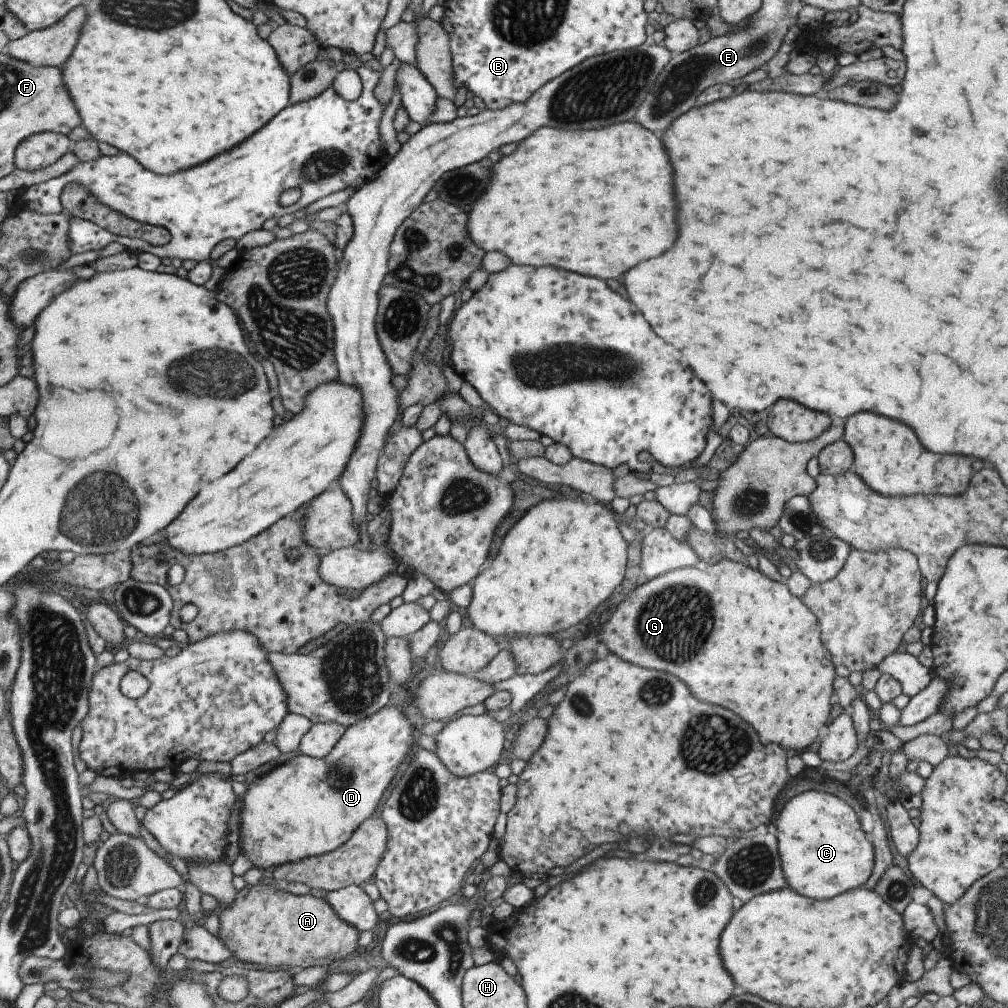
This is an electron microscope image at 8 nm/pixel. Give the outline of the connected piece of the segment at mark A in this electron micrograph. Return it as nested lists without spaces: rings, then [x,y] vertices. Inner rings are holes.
[[[255,884],[245,885],[235,893],[231,904],[223,907],[218,915],[216,937],[225,945],[230,954],[241,962],[277,968],[277,966],[295,966],[307,968],[328,966],[338,963],[357,945],[359,933],[352,926],[344,923],[325,899],[315,898],[309,893],[304,896],[293,896],[284,890],[282,885]]]

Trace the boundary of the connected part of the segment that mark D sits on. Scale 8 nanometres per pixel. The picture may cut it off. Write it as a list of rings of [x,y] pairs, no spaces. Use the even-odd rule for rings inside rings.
[[[391,703],[348,726],[326,756],[293,756],[246,785],[238,812],[238,842],[251,867],[267,870],[271,866],[295,863],[307,857],[326,854],[341,846],[355,827],[375,812],[379,798],[383,796],[387,784],[391,782],[397,766],[405,758],[416,736],[416,728],[410,725],[398,706]]]

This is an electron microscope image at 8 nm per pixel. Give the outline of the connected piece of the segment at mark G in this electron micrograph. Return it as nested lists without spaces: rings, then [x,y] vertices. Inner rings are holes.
[[[719,559],[715,564],[707,565],[705,569],[701,570],[691,566],[667,571],[641,585],[637,585],[619,600],[621,602],[617,603],[614,612],[602,625],[597,635],[599,642],[603,642],[609,652],[629,664],[637,664],[637,666],[645,666],[645,668],[655,668],[655,670],[663,670],[663,672],[669,672],[669,674],[677,676],[689,688],[689,692],[693,696],[697,696],[697,700],[723,706],[727,710],[731,708],[733,714],[741,716],[741,720],[745,720],[747,724],[751,724],[755,728],[755,732],[759,734],[761,744],[775,742],[779,746],[787,746],[785,750],[789,754],[799,754],[805,751],[805,748],[812,742],[818,740],[820,734],[825,729],[825,722],[827,722],[829,709],[832,706],[829,704],[829,696],[833,694],[831,682],[833,682],[835,677],[833,671],[835,662],[820,639],[820,628],[817,619],[803,604],[801,599],[789,593],[784,582],[773,581],[761,573],[759,569],[751,568],[748,564],[743,565],[739,561]]]

